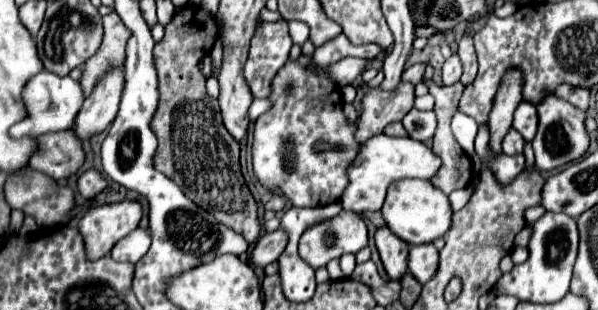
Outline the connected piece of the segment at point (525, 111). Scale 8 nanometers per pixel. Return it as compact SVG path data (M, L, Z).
M520 102L516 112L514 112L514 122L512 126L524 136L526 142L530 142L536 136L536 128L538 128L538 112L532 104L528 102Z

